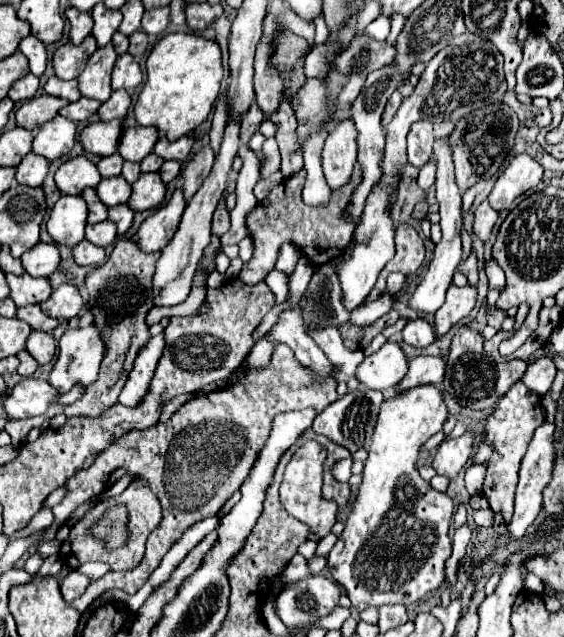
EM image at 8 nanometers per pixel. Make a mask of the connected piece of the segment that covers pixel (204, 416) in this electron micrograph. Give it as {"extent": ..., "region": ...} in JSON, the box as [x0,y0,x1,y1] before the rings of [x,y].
{"extent":[43,345,337,613],"region":[[[275,345],[273,353],[271,353],[271,361],[269,361],[267,367],[263,367],[259,371],[249,371],[247,375],[231,381],[229,385],[225,385],[219,391],[189,399],[167,423],[157,423],[157,425],[151,425],[147,429],[133,429],[133,431],[121,435],[119,439],[115,439],[107,449],[103,449],[97,455],[95,463],[89,469],[83,469],[83,471],[75,473],[71,479],[67,479],[67,483],[65,483],[67,493],[65,493],[63,501],[53,507],[55,523],[51,527],[47,527],[43,541],[49,541],[49,539],[55,537],[55,531],[63,525],[65,519],[71,517],[71,513],[75,511],[77,505],[81,505],[87,499],[93,499],[93,497],[101,495],[109,485],[113,485],[127,471],[133,477],[145,477],[147,479],[151,491],[161,501],[163,519],[161,519],[159,527],[149,533],[149,537],[147,537],[147,553],[145,553],[143,561],[135,569],[131,569],[131,571],[109,571],[99,581],[93,581],[87,587],[85,593],[79,599],[75,599],[71,605],[83,613],[105,591],[121,589],[121,591],[125,591],[129,595],[137,593],[143,587],[143,583],[149,579],[149,575],[157,569],[157,565],[161,563],[163,555],[171,547],[171,541],[177,541],[179,533],[183,533],[183,529],[189,529],[195,521],[201,521],[205,517],[215,515],[223,507],[223,503],[241,487],[243,479],[247,477],[247,473],[251,469],[251,461],[255,461],[259,449],[263,447],[263,441],[267,439],[267,433],[271,431],[273,417],[277,413],[283,413],[283,411],[305,409],[305,407],[317,407],[317,409],[323,411],[327,405],[331,405],[337,399],[337,391],[335,389],[337,389],[337,381],[335,379],[329,377],[327,381],[321,381],[321,383],[313,381],[313,377],[307,373],[307,369],[299,367],[295,355],[291,353],[291,347]]]}

